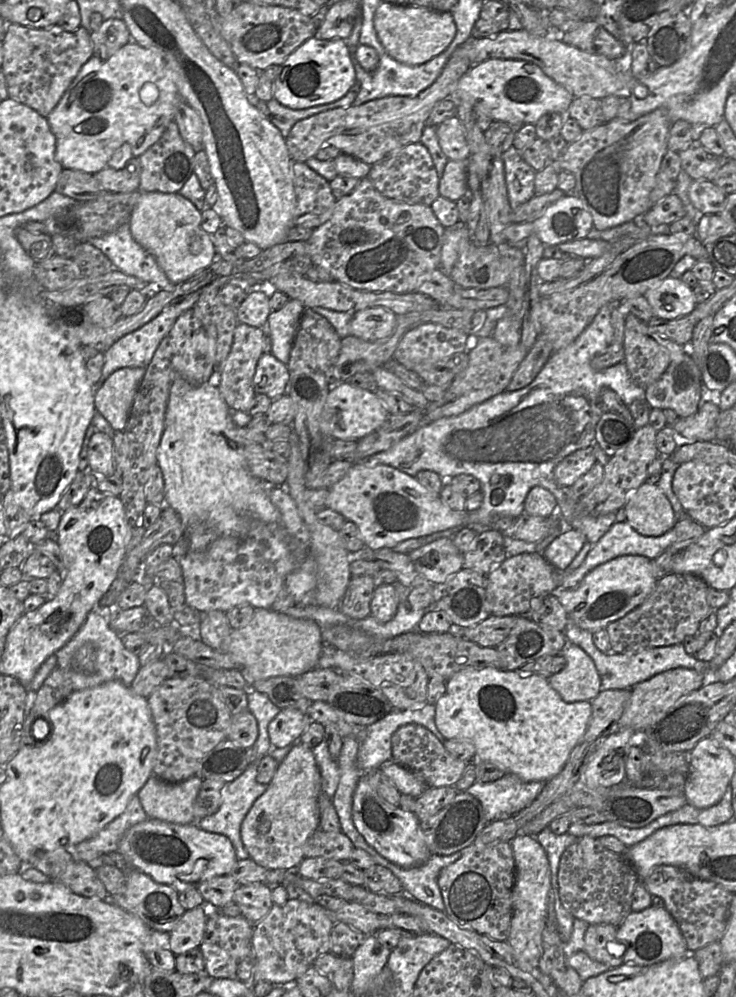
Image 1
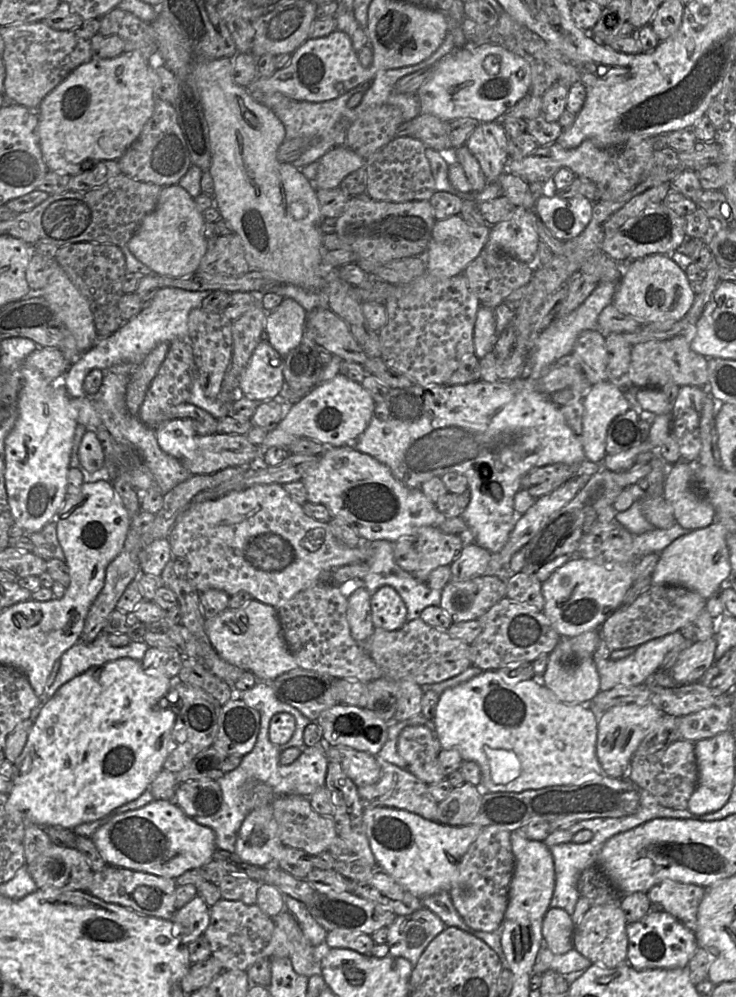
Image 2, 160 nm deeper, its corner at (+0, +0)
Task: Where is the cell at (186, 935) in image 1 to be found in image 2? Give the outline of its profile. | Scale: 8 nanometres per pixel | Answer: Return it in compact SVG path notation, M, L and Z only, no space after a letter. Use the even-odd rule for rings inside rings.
M199 896L177 910L173 917L173 935L188 945L203 935L210 923L210 907Z

